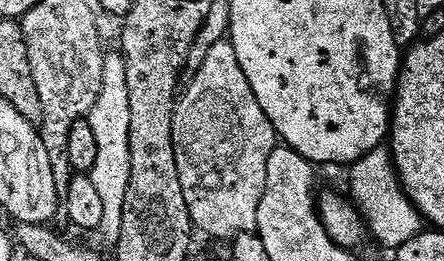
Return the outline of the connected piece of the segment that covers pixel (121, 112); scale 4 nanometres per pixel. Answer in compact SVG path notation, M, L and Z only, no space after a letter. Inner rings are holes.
M108 52L103 59L101 95L93 103L90 118L93 136L97 138L97 163L93 163L90 179L97 187L97 195L105 206L105 219L101 219L98 232L108 243L118 241L121 235L121 215L125 215L125 191L129 191L129 79L125 71L122 52Z

